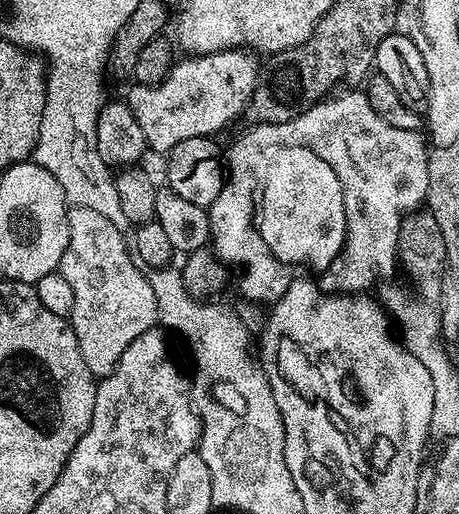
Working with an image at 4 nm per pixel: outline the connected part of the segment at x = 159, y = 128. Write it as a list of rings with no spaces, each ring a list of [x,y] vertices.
[[[226,48],[220,52],[206,52],[204,56],[188,55],[187,60],[176,59],[172,63],[169,74],[159,84],[130,85],[125,96],[125,102],[129,110],[133,110],[133,118],[137,118],[137,126],[147,139],[148,149],[153,153],[166,154],[171,151],[177,142],[185,142],[185,138],[197,138],[198,136],[214,137],[215,132],[222,130],[226,124],[234,122],[238,116],[242,117],[247,111],[247,104],[259,81],[261,71],[260,61],[255,61],[256,53],[242,48]]]

